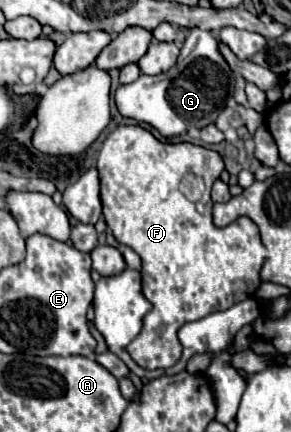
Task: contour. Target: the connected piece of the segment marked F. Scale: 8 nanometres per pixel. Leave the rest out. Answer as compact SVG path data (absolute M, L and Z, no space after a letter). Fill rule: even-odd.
M121 125L107 135L99 151L99 179L101 179L101 201L103 217L119 243L129 245L143 261L143 295L153 305L143 317L141 333L127 347L131 359L145 369L167 369L181 357L181 345L177 331L183 323L197 321L215 311L225 311L227 307L253 297L261 285L261 267L267 259L267 249L259 239L259 229L248 217L240 217L226 227L215 227L211 221L213 201L209 197L213 183L219 179L225 163L221 155L213 149L193 145L193 143L169 143L159 141L141 125ZM193 173L205 183L205 191L199 201L189 201L179 185L181 179Z

